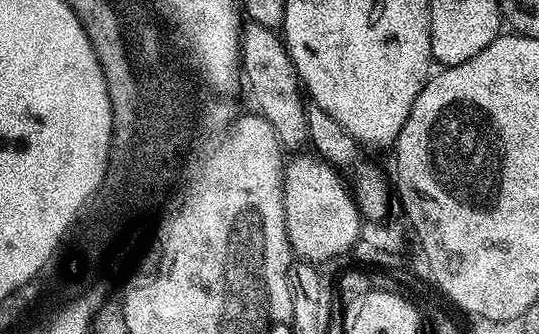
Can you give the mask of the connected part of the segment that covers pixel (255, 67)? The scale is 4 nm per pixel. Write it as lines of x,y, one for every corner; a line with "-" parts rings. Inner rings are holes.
246,23
241,37
242,71
247,74
248,87
260,102
261,112
271,122
284,149
299,150
309,141
308,107
305,92
284,39
271,28

